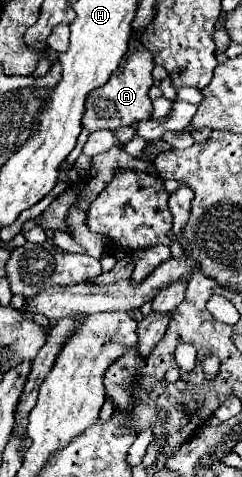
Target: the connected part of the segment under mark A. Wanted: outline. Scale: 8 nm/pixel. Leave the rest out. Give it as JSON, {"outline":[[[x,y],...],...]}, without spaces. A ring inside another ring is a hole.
{"outline":[[[132,44],[132,48],[126,54],[126,60],[120,62],[118,70],[110,76],[110,82],[104,84],[102,88],[96,88],[90,92],[86,100],[86,114],[84,114],[84,128],[90,132],[96,130],[116,130],[120,126],[132,126],[142,120],[152,118],[152,100],[148,96],[148,90],[154,82],[152,78],[152,54],[140,44]]]}

